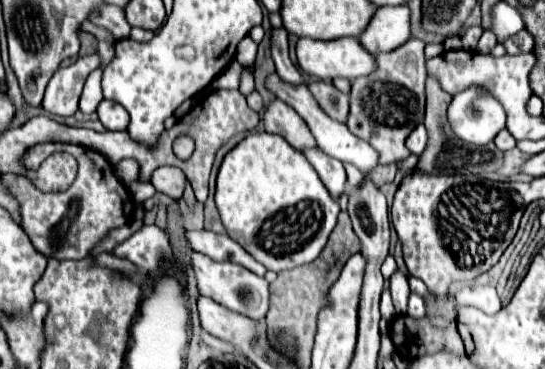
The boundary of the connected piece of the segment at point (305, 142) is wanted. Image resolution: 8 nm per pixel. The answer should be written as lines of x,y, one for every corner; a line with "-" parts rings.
275,99
265,109
263,123
265,123
265,131
281,135
297,151
317,147
317,143
313,141
313,135
309,133
309,127
305,125
305,121
297,115
297,111
293,111
293,107
289,107
287,103
283,103
279,99

